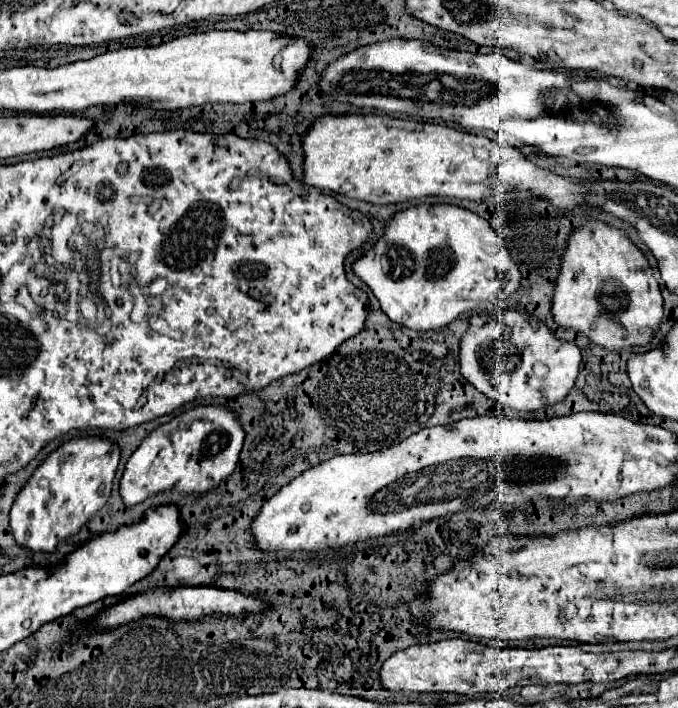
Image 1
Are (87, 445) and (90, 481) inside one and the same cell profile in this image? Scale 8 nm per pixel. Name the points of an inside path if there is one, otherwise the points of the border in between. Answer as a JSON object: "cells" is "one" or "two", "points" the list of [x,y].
{"cells":"one","points":[[79,469],[82,481],[89,487]]}

